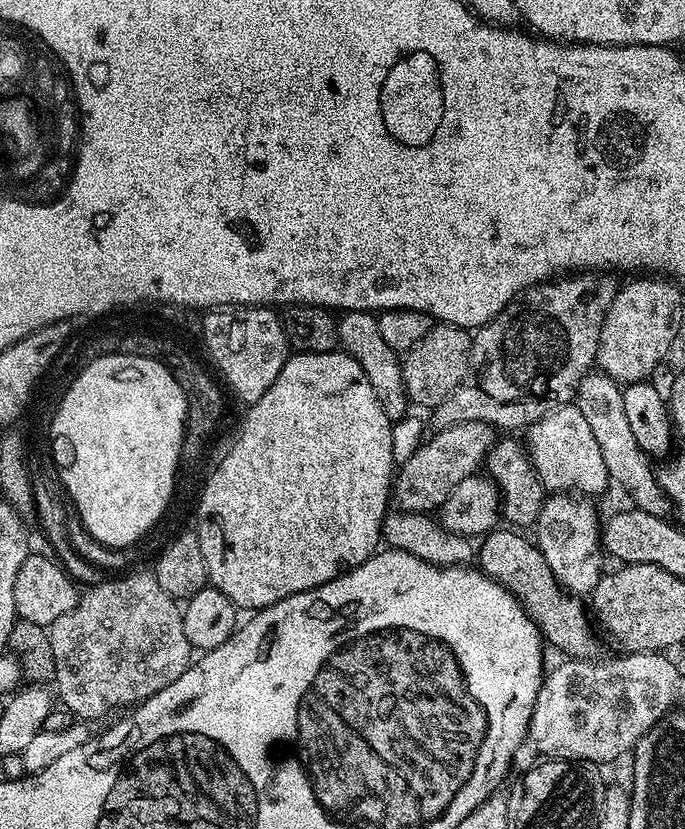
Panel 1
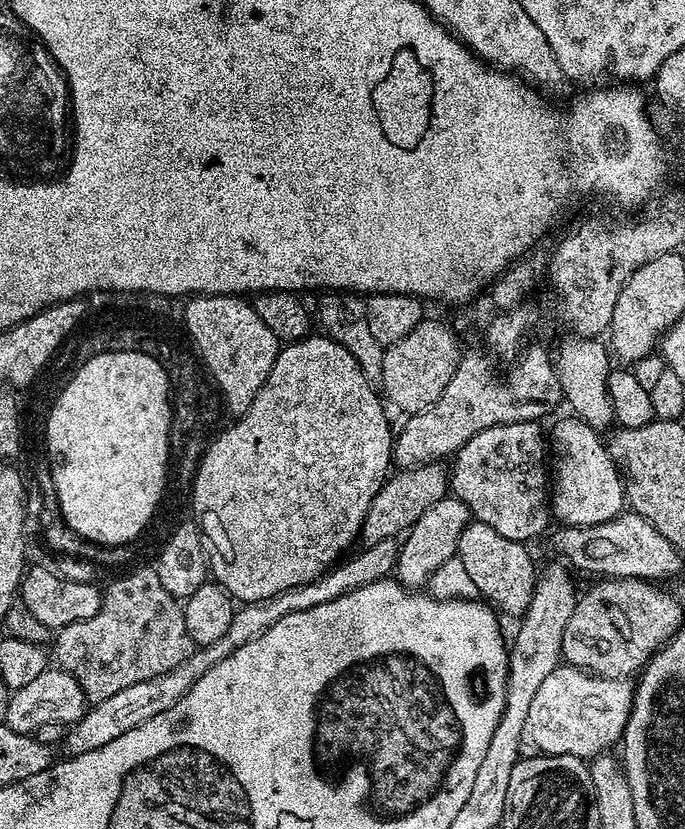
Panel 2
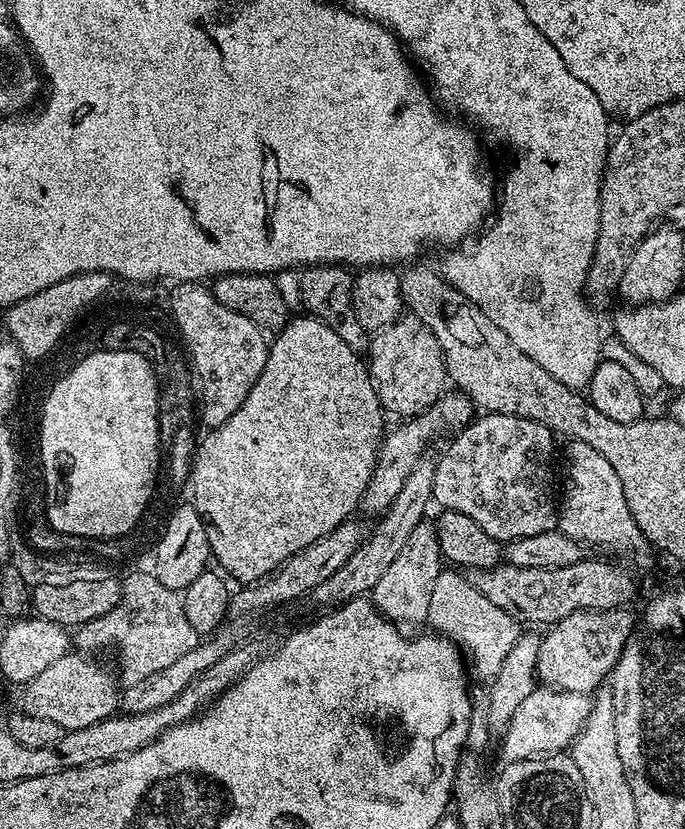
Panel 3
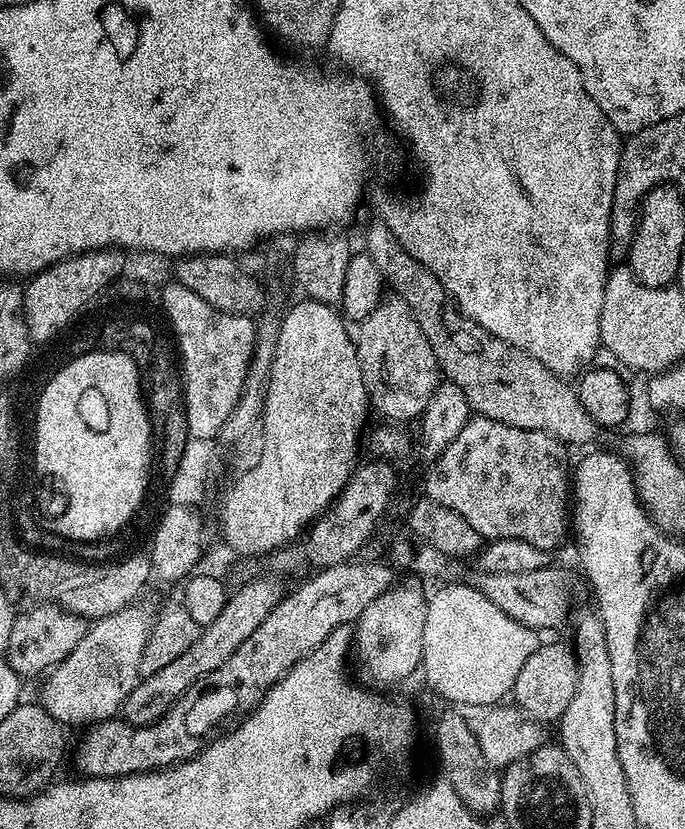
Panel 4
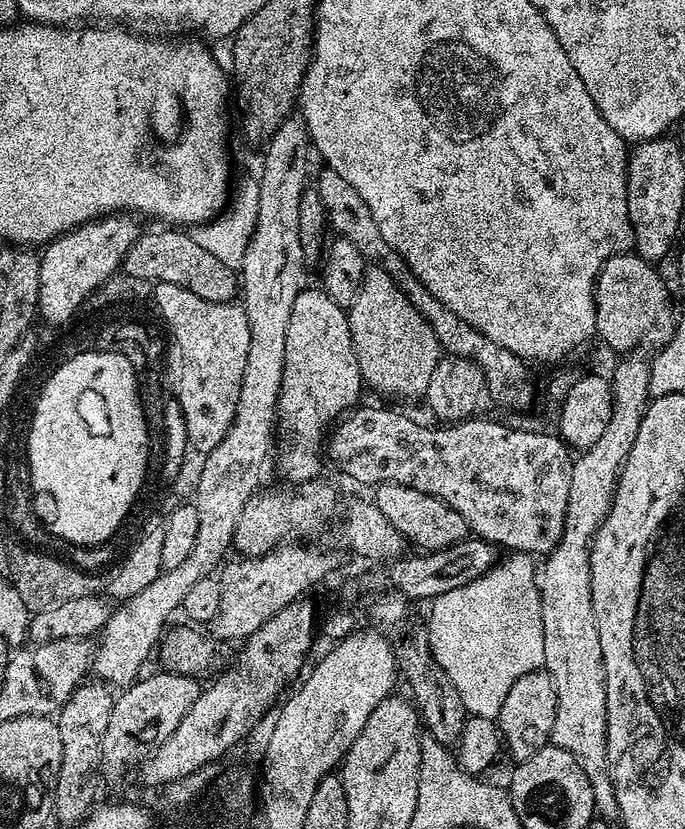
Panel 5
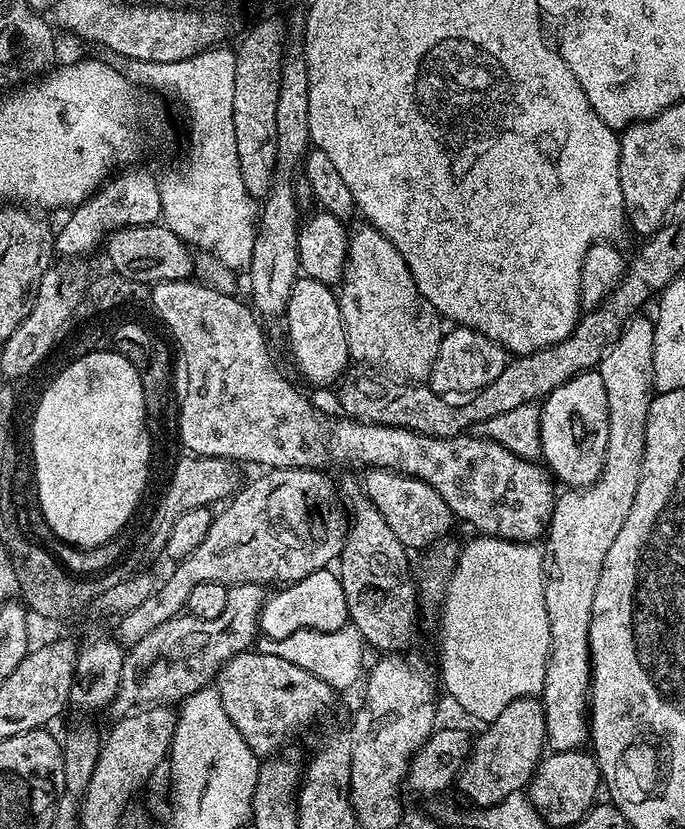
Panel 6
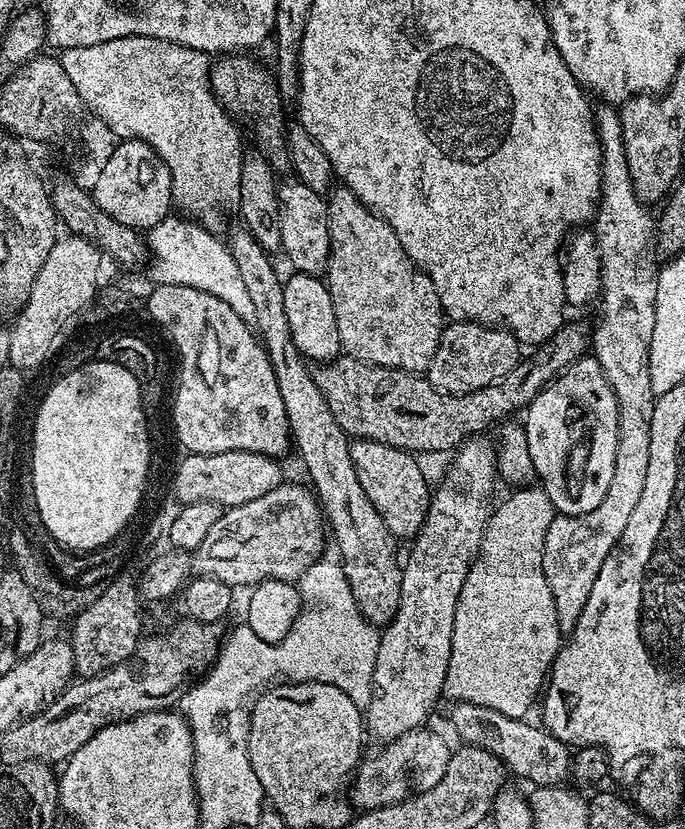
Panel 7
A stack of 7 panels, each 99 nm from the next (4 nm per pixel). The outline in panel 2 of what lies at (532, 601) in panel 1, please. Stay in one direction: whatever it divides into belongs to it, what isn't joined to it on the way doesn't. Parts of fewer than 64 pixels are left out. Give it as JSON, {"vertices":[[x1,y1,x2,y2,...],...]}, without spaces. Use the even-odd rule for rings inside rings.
{"vertices":[[472,520,459,535,456,556,465,567,466,574,473,579,476,591,483,599,502,614,504,612,520,618,533,598,538,579,538,566,536,568,527,548,529,547,523,541,506,538,488,524]]}

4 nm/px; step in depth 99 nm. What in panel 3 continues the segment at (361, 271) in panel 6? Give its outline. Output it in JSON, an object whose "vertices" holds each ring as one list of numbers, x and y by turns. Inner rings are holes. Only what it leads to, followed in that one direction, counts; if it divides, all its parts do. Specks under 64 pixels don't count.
{"vertices":[[405,314,381,332,375,333,366,349,366,363,381,408,396,410,403,418,420,415,431,404,435,404,445,391,444,384,446,385,448,380,448,371,444,365,442,346,438,346,438,338,434,338,434,334,430,334,427,326,414,315]]}

